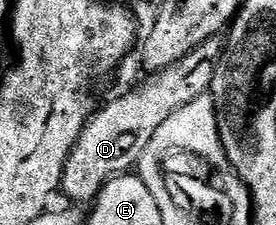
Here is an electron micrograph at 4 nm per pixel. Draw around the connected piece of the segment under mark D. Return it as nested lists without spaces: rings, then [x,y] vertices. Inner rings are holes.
[[[222,37],[209,38],[181,56],[175,64],[169,64],[169,68],[148,73],[147,79],[136,90],[104,106],[102,103],[85,124],[67,156],[67,163],[63,165],[62,193],[67,193],[75,201],[72,203],[90,203],[109,179],[128,173],[134,167],[131,165],[135,161],[136,165],[144,157],[143,149],[154,143],[155,133],[163,122],[178,109],[210,91],[224,45]]]

